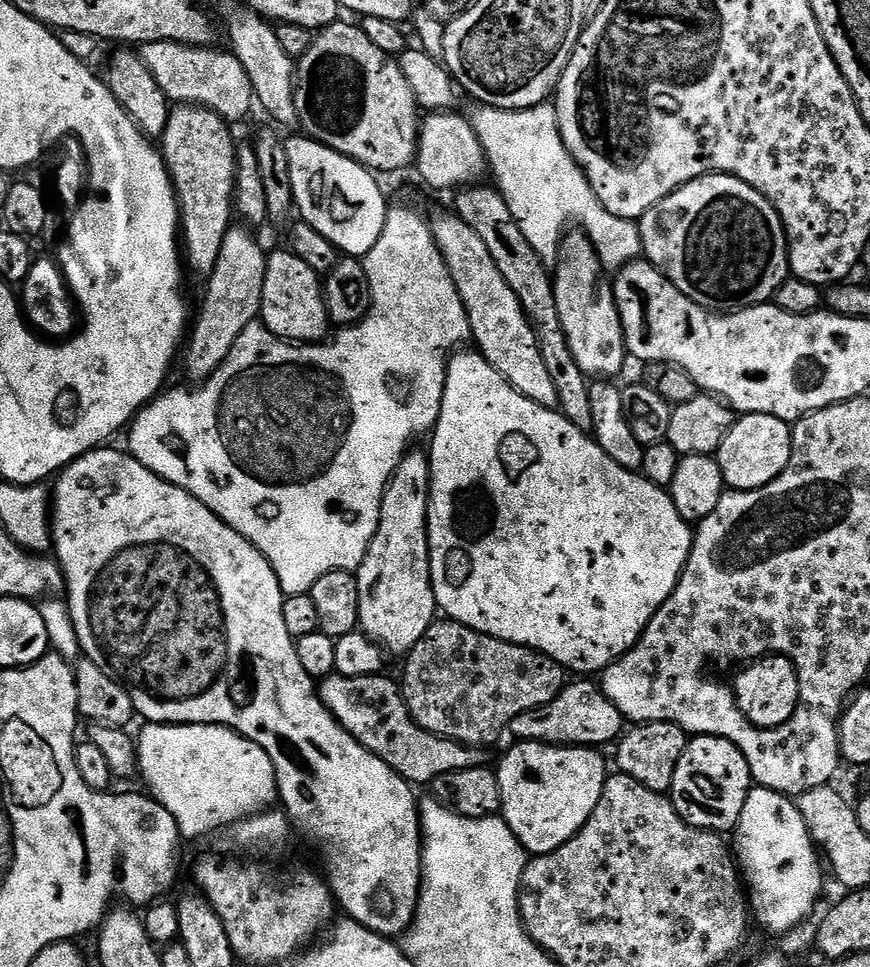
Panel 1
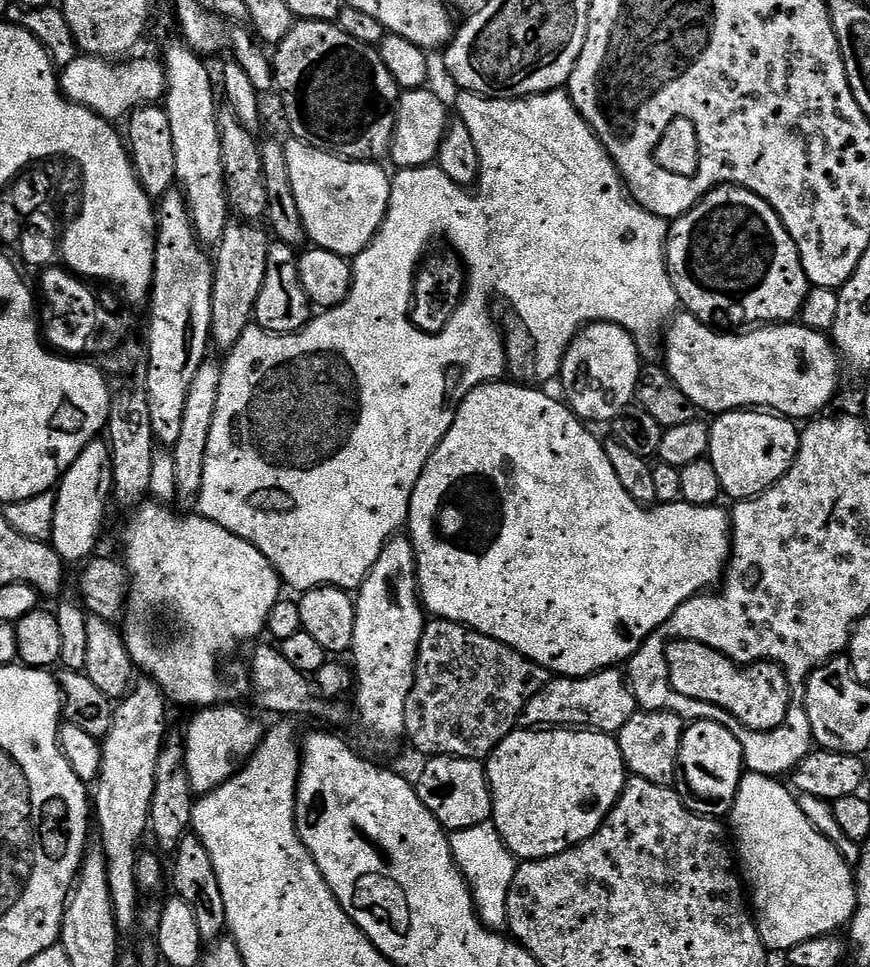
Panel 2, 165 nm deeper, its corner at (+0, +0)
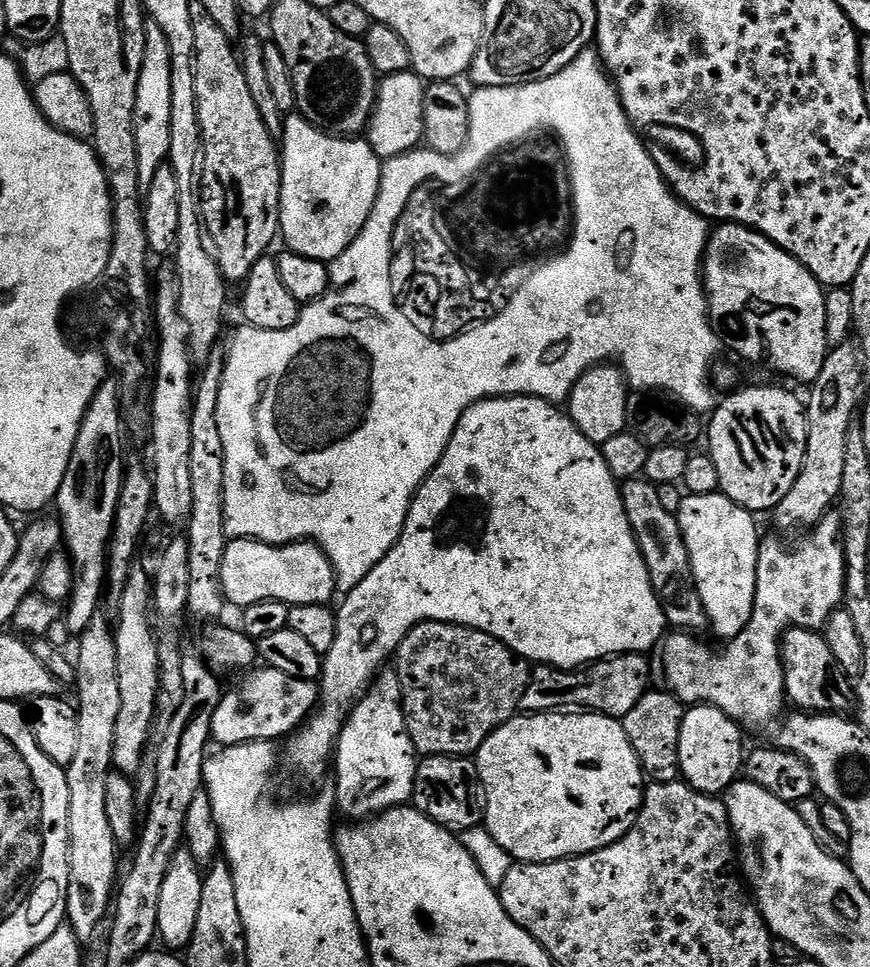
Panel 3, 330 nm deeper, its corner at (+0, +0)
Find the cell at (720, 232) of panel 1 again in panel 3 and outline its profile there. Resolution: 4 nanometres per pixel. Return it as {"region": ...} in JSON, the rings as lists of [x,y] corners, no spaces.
{"region":[[[724,222],[711,229],[708,244],[704,247],[702,279],[712,327],[721,341],[727,347],[729,344],[742,359],[752,364],[769,364],[774,371],[801,380],[804,386],[811,386],[818,374],[822,374],[822,366],[830,351],[826,338],[826,289],[810,270],[806,270],[806,266],[802,266],[802,262],[798,262],[798,258],[753,228]]]}

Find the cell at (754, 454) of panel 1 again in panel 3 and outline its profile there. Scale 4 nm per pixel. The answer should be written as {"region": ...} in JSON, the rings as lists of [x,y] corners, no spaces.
{"region":[[[744,388],[741,390],[741,392],[733,391],[731,394],[733,396],[728,396],[725,398],[724,401],[717,403],[715,405],[714,411],[711,413],[710,419],[712,421],[707,421],[706,424],[706,440],[708,436],[708,448],[706,448],[707,455],[712,457],[712,461],[714,462],[714,466],[718,466],[718,478],[720,479],[720,492],[723,493],[723,495],[730,497],[731,500],[733,500],[736,504],[741,504],[743,508],[748,509],[749,512],[753,514],[761,514],[760,512],[768,512],[771,513],[777,506],[778,502],[782,502],[782,498],[786,498],[786,494],[790,494],[790,490],[794,486],[794,482],[798,478],[798,474],[802,470],[802,462],[804,461],[804,455],[806,454],[806,442],[808,441],[808,410],[805,404],[805,401],[803,399],[800,400],[798,397],[795,396],[792,392],[787,392],[784,388]]]}

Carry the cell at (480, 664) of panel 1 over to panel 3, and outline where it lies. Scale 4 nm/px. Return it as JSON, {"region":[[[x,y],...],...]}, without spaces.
{"region":[[[428,620],[414,626],[394,653],[394,670],[404,699],[404,717],[417,753],[425,756],[471,757],[498,726],[521,711],[522,694],[532,680],[529,661],[510,651],[498,638],[461,624]]]}

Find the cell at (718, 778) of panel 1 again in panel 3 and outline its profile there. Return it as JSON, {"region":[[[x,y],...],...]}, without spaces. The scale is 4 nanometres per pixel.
{"region":[[[712,704],[689,707],[684,714],[682,734],[678,738],[678,758],[681,777],[696,792],[709,794],[727,793],[728,787],[736,783],[746,759],[744,736],[739,724],[730,719],[720,708]]]}

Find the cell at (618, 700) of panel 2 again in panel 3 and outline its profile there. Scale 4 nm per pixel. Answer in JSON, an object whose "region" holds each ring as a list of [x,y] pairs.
{"region":[[[630,652],[622,656],[614,656],[607,660],[597,660],[583,668],[569,670],[567,668],[551,668],[549,664],[537,664],[532,668],[532,680],[528,684],[526,694],[522,694],[521,709],[525,713],[550,712],[553,710],[587,710],[600,712],[604,716],[623,718],[638,706],[638,698],[642,698],[650,690],[648,679],[654,676],[654,668],[648,665],[649,657],[639,652]]]}

